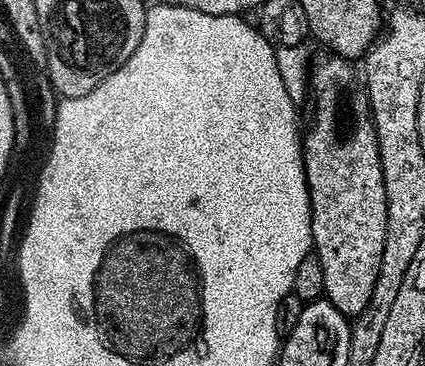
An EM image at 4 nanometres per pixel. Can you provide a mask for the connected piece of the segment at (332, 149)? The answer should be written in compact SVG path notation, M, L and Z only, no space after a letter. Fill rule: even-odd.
M324 54L317 64L315 61L311 65L310 88L316 91L316 101L312 104L312 125L307 125L302 136L312 207L312 242L314 254L322 262L324 296L349 318L362 314L370 294L374 294L388 221L372 107L352 64L351 59L343 56Z

